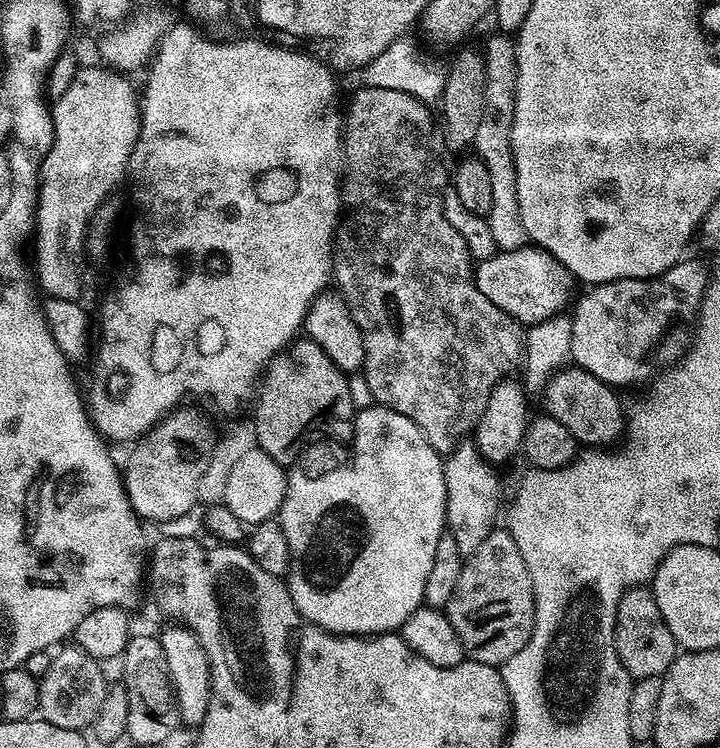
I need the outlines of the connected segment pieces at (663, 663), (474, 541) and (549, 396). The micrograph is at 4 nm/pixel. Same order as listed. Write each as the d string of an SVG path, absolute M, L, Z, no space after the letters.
M651 587L630 588L618 602L615 645L618 658L633 681L651 676L663 677L668 667L676 661L678 647L669 627L663 621L661 610L658 610Z
M461 442L457 444L453 452L447 453L444 460L444 481L446 482L446 510L444 519L446 521L446 531L458 542L458 550L461 556L468 557L486 542L486 538L494 530L492 524L496 520L496 511L500 508L500 480L496 477L497 469L489 464L480 451L477 450L475 443Z
M565 366L542 389L543 411L562 422L562 426L566 426L566 430L570 430L572 437L581 445L608 446L611 440L619 441L626 428L624 408L616 394L615 387L594 378L594 374L575 366Z

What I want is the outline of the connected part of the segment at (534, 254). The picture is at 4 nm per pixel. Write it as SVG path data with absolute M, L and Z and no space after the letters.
M535 246L497 252L491 258L479 261L474 270L474 279L478 290L481 290L494 306L498 306L508 316L515 318L522 326L531 326L537 323L537 320L555 317L552 315L565 306L576 286L572 272L566 270L553 255Z

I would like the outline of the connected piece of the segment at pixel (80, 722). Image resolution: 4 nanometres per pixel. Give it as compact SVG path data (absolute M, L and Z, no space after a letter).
M69 646L61 647L53 655L50 670L39 677L40 682L40 711L39 719L50 722L50 726L62 726L75 732L95 725L96 716L102 710L102 702L108 696L109 681L104 680L101 661L95 660L86 650Z

